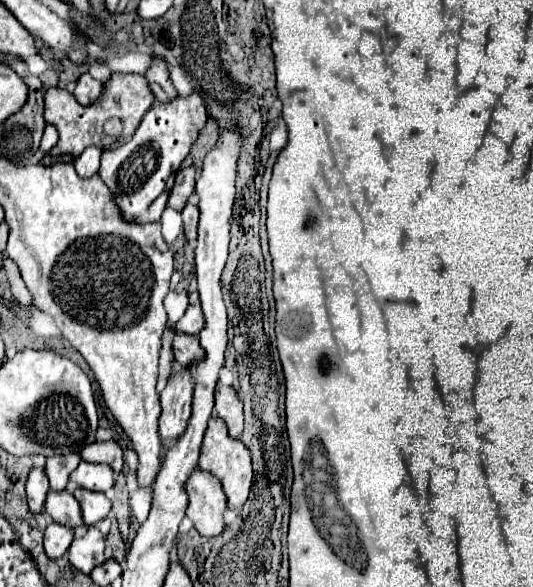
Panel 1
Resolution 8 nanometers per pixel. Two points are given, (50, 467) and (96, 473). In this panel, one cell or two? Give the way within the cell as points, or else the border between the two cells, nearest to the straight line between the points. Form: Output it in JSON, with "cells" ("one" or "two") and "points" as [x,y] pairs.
{"cells":"two","points":[[71,486],[71,474],[73,473],[73,470],[75,470],[75,468],[79,466],[82,459]]}

